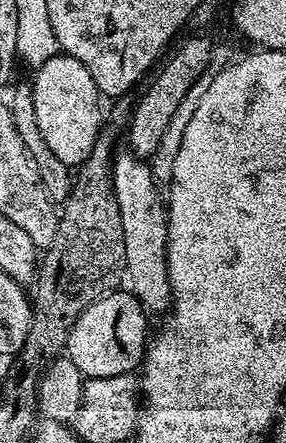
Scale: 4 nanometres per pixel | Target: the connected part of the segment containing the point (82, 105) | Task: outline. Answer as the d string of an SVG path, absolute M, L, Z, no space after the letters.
M57 53L42 65L37 66L31 87L34 95L34 111L37 112L38 127L41 128L42 139L49 144L50 151L66 163L69 167L78 167L89 157L90 151L101 132L100 126L100 101L102 94L94 83L90 71L82 63L65 53Z

